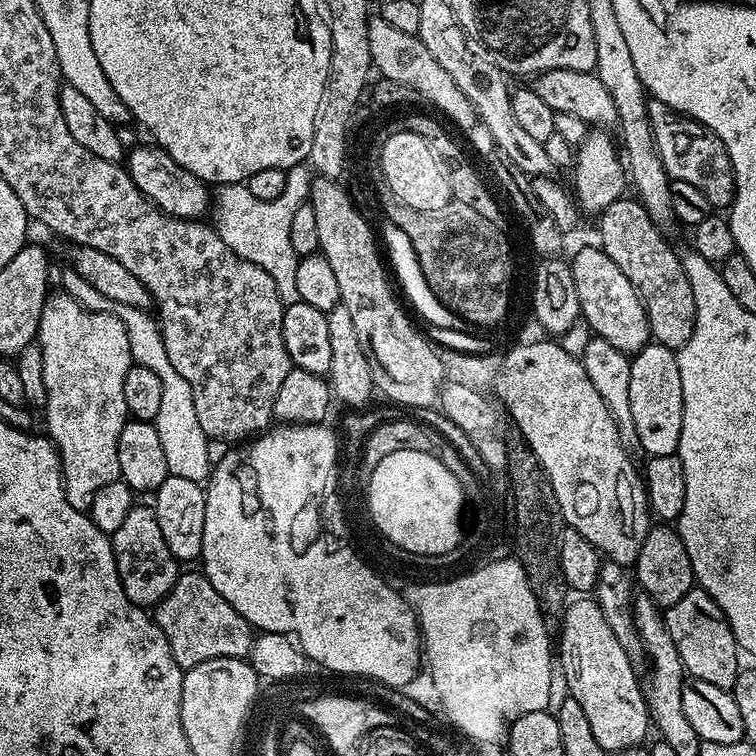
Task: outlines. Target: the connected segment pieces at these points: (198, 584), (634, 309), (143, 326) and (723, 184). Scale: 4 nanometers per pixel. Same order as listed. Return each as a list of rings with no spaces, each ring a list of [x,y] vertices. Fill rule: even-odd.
[[[181,571],[176,577],[174,586],[166,594],[166,598],[162,598],[154,609],[154,619],[156,624],[162,630],[162,634],[166,634],[166,638],[170,642],[170,650],[174,654],[174,662],[178,662],[178,666],[182,669],[193,668],[198,666],[198,662],[210,662],[210,658],[234,658],[239,660],[247,657],[252,651],[252,641],[254,639],[254,629],[246,618],[242,618],[238,614],[238,610],[234,610],[234,606],[230,606],[230,602],[226,602],[226,598],[222,598],[222,594],[218,594],[218,590],[214,590],[203,571],[196,572]]]
[[[599,246],[578,249],[570,263],[574,274],[574,290],[578,290],[580,315],[587,327],[599,339],[610,342],[610,346],[623,352],[635,354],[644,349],[650,343],[648,319],[644,303],[640,301],[634,286],[630,286],[630,278],[626,278],[626,274],[614,266],[612,259]]]
[[[94,291],[87,293],[87,303],[93,312],[109,312],[126,326],[126,338],[130,338],[130,354],[133,361],[146,370],[154,370],[162,382],[162,403],[158,410],[158,418],[154,421],[158,430],[158,439],[162,442],[162,450],[166,454],[166,466],[169,476],[190,478],[190,482],[207,481],[214,465],[207,457],[208,435],[198,423],[198,413],[194,410],[194,394],[190,390],[190,382],[174,370],[170,358],[166,354],[166,342],[160,333],[157,317],[151,311],[134,306],[122,306],[122,302],[106,299]]]
[[[649,99],[648,117],[654,146],[658,150],[658,158],[662,158],[669,181],[690,182],[690,186],[698,186],[698,190],[706,194],[706,202],[710,202],[713,209],[727,209],[736,193],[736,183],[730,154],[726,154],[722,138],[718,138],[718,134],[710,131],[705,124],[699,124],[657,100]]]

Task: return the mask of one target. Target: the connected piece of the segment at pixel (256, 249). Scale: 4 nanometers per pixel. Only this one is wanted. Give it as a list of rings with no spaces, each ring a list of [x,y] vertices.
[[[296,164],[287,169],[286,174],[286,188],[274,202],[265,202],[255,197],[245,183],[221,185],[214,194],[212,214],[216,216],[214,227],[226,246],[244,261],[252,262],[256,266],[261,266],[262,270],[266,270],[274,278],[279,297],[287,306],[299,301],[295,275],[300,257],[291,245],[291,223],[294,222],[298,207],[307,203],[311,197],[314,178],[311,169],[304,164]]]

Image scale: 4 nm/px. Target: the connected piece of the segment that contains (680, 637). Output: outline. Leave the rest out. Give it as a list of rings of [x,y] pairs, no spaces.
[[[693,586],[674,602],[674,606],[663,609],[662,615],[670,638],[674,638],[674,650],[678,650],[685,673],[693,680],[710,682],[710,686],[732,689],[742,667],[742,656],[718,602],[710,598],[706,589]]]

